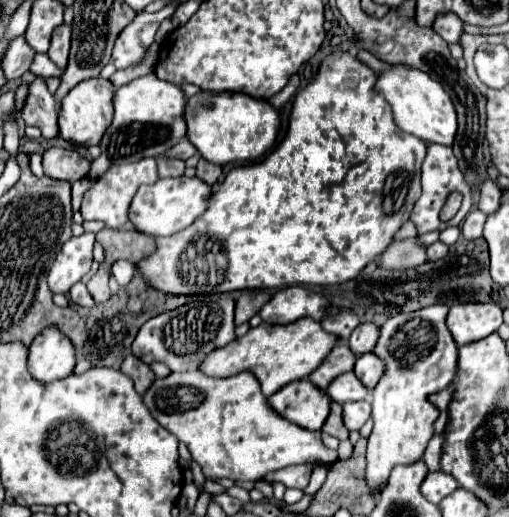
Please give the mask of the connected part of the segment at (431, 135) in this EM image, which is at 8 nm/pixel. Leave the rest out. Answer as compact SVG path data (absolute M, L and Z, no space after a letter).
M398 63L378 75L374 89L386 97L386 101L392 107L394 121L402 131L412 133L418 139L424 139L428 143L452 145L456 135L456 111L454 111L450 95L430 75L414 67Z

